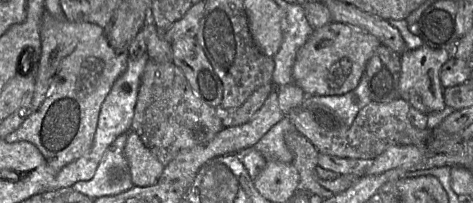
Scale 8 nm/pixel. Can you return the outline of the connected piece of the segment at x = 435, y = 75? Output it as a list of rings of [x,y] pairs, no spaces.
[[[422,45],[417,49],[407,49],[400,55],[400,77],[399,94],[400,97],[407,100],[410,92],[416,92],[422,98],[426,107],[426,114],[430,112],[439,112],[445,108],[443,97],[444,87],[440,81],[440,69],[442,65],[452,56],[453,45],[450,48],[432,49]]]

